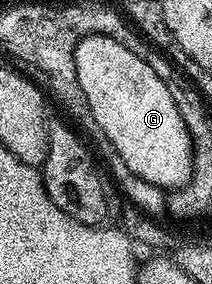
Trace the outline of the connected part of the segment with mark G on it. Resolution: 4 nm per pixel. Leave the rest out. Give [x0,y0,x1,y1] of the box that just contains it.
[74,33,192,189]

